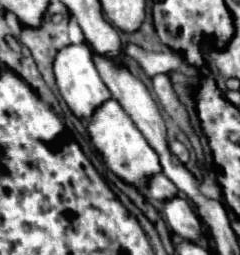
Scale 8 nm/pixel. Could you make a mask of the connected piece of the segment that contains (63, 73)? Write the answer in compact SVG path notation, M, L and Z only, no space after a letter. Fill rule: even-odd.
M71 44L67 48L63 48L57 58L55 58L55 78L57 78L57 86L59 86L59 92L63 96L63 100L67 102L67 106L71 108L71 112L87 122L93 112L111 98L111 92L107 90L107 86L103 84L95 64L93 64L93 56L91 56L91 50L87 44Z

